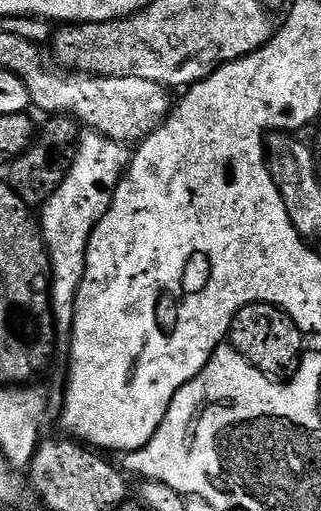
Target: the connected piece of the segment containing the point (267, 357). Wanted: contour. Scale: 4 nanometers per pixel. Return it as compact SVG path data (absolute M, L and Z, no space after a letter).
M254 302L241 308L241 312L237 312L233 320L229 335L231 347L241 356L245 356L249 364L253 364L261 373L268 376L294 374L299 368L301 355L305 350L303 341L305 335L297 328L294 320L279 306L270 306L264 302Z

